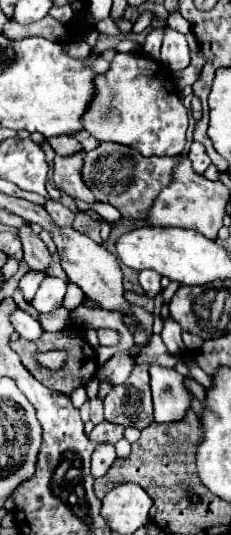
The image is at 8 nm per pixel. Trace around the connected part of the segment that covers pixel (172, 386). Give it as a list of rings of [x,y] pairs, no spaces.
[[[150,366],[150,386],[154,422],[172,422],[184,416],[190,406],[190,394],[182,382],[182,374],[178,374],[174,368]]]

